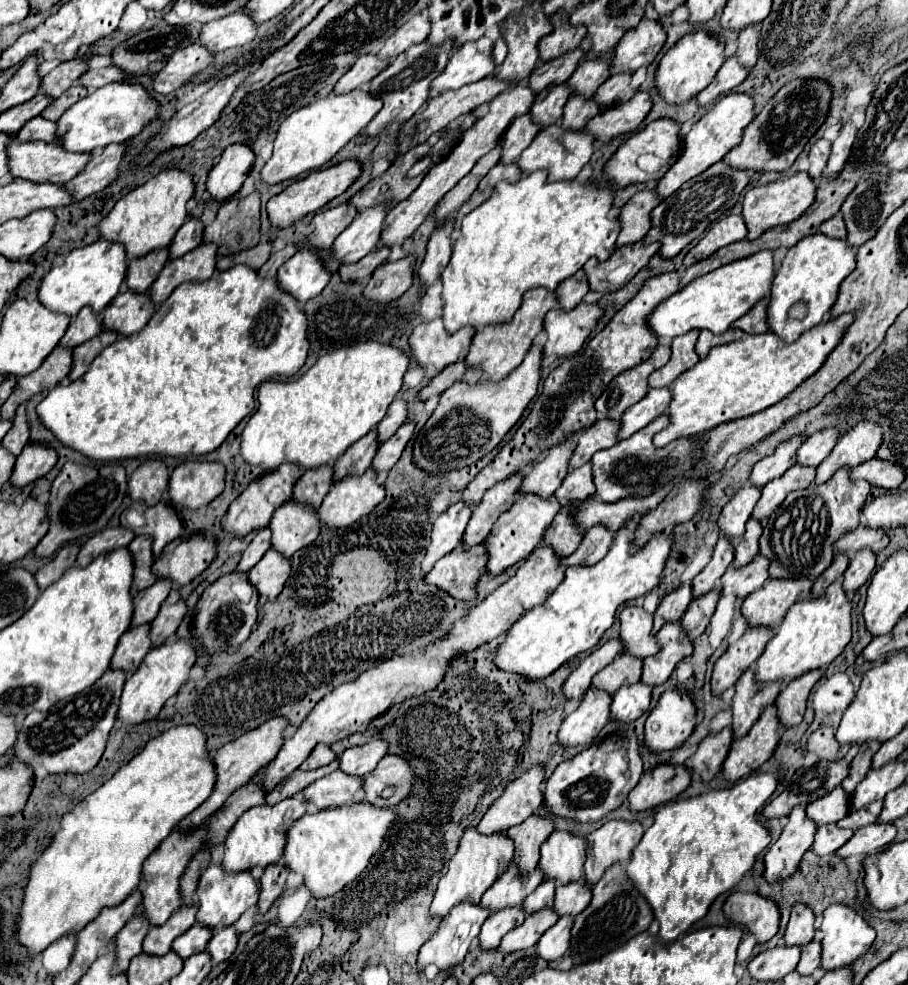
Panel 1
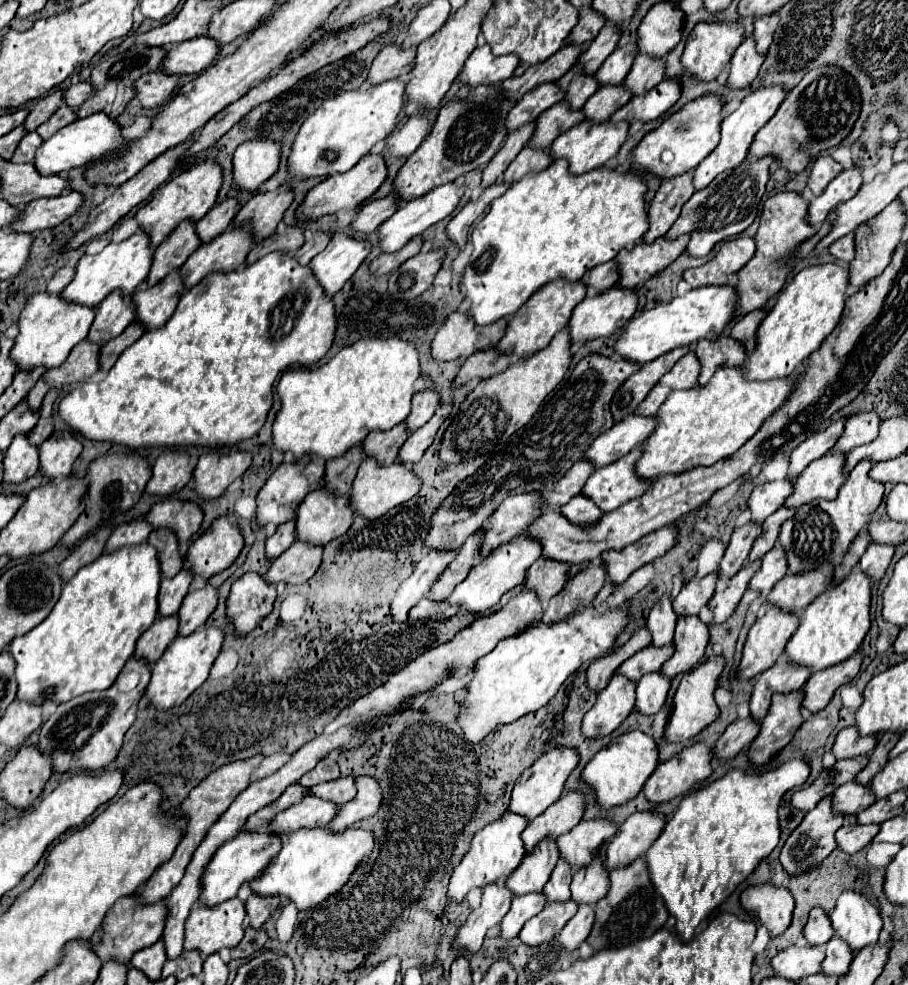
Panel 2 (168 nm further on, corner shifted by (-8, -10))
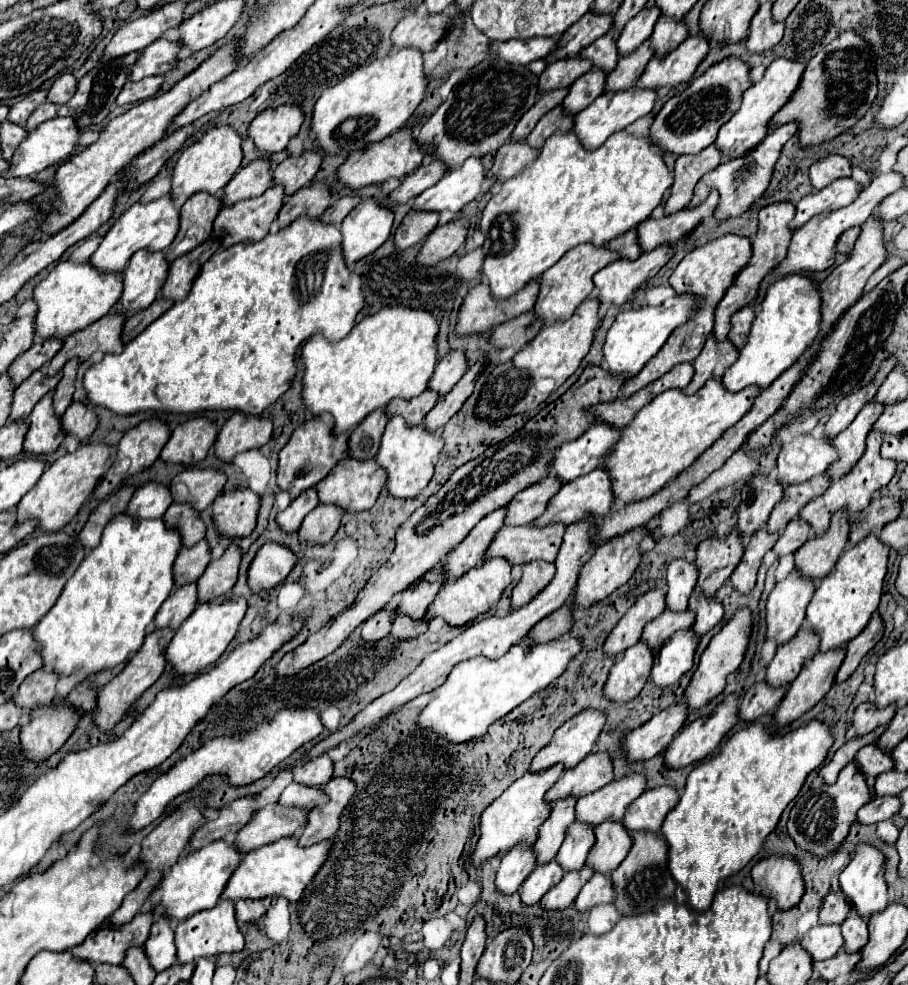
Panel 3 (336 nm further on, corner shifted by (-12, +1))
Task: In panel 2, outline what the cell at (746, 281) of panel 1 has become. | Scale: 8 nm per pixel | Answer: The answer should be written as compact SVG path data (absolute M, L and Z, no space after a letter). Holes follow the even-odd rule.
M702 286L690 290L684 296L674 298L668 304L654 306L652 310L644 310L636 318L632 318L614 344L614 352L630 362L646 364L656 360L658 356L678 348L696 344L700 338L714 340L724 328L732 322L732 312L736 308L736 290L734 286Z

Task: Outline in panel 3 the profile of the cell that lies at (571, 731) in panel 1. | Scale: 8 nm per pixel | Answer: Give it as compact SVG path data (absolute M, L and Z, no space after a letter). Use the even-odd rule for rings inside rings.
M642 641L626 649L624 657L618 659L610 669L608 681L604 685L604 697L614 703L630 703L636 699L646 685L652 657L652 651L642 645Z

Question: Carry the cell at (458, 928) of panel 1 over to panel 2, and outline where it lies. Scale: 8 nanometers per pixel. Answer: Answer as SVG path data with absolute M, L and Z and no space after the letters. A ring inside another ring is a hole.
M490 884L484 888L482 904L472 910L466 924L458 930L454 938L454 948L460 952L478 952L482 948L484 936L490 928L498 926L500 920L506 916L514 892L506 888L506 884Z

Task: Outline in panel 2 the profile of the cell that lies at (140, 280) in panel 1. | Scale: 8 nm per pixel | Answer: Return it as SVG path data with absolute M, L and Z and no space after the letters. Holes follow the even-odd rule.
M182 220L180 226L174 228L174 232L156 248L152 268L148 274L148 284L158 284L168 272L180 268L186 258L200 246L198 234L196 234L196 222L194 220Z

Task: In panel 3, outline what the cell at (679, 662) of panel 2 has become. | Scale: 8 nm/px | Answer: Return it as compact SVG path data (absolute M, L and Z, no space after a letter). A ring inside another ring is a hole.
M696 591L690 595L688 611L692 611L696 615L694 625L692 625L692 633L696 637L706 635L714 625L720 623L722 615L724 615L724 609L722 609L722 605L716 599L700 597L700 593L696 593Z

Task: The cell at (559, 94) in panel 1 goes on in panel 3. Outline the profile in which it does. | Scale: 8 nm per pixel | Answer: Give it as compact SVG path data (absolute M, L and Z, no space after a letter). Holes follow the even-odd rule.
M606 33L604 37L600 37L592 45L588 45L588 49L584 49L580 53L580 59L588 59L588 61L592 61L594 69L602 69L604 73L610 73L618 61L616 41L612 39L610 33Z

